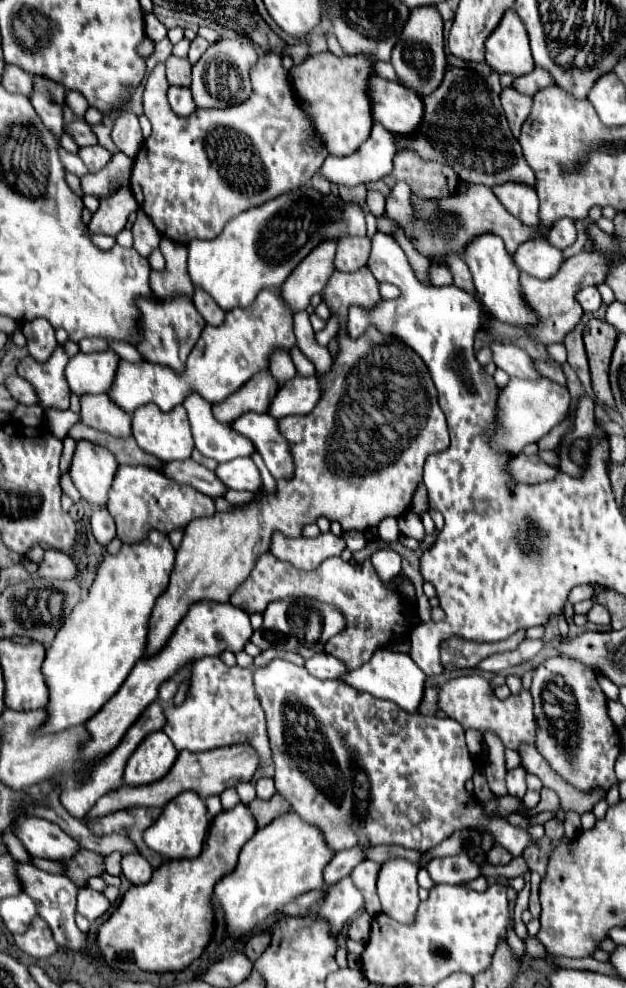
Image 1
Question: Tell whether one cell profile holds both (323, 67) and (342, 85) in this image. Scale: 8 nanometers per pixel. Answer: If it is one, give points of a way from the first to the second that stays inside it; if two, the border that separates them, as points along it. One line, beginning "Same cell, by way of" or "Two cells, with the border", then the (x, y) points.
Same cell, by way of (333, 76)

